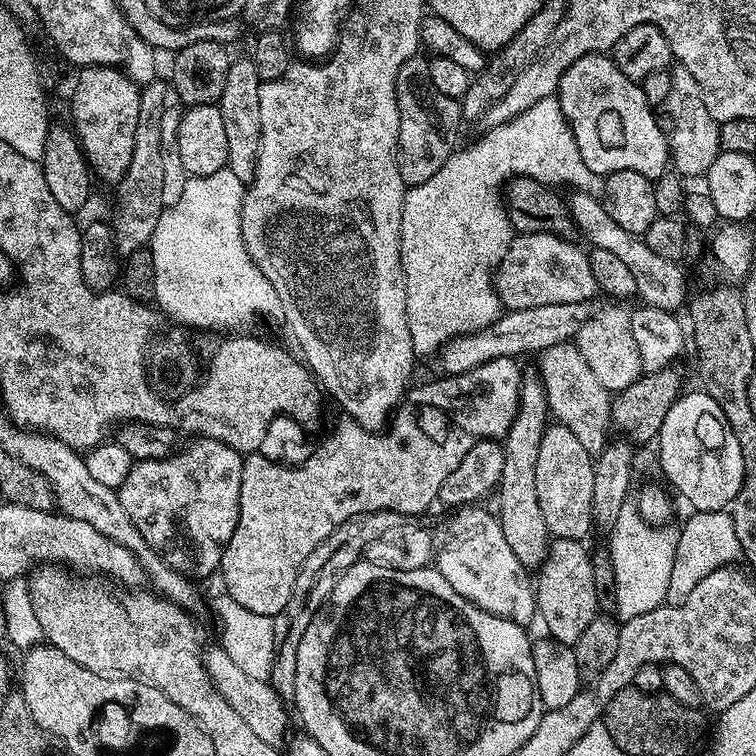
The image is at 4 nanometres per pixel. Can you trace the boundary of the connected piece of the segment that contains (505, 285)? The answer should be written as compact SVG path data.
M525 232L517 235L494 273L494 287L501 305L507 311L513 312L530 310L534 306L554 306L554 302L583 304L591 301L591 296L597 295L598 289L594 282L594 273L590 271L588 252L571 244L572 242L571 239L555 236L553 232Z

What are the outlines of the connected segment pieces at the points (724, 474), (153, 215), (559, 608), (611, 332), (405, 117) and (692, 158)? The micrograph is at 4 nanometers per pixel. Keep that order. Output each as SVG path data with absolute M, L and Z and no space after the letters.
M703 390L695 391L681 394L666 413L666 422L662 422L658 437L660 468L672 483L671 491L676 491L689 504L689 509L722 512L736 499L744 481L742 450L718 402Z
M163 79L151 80L140 88L138 102L138 127L134 129L134 155L130 157L130 170L120 180L120 209L116 212L116 221L111 221L115 233L116 249L121 257L143 249L154 234L154 226L158 226L158 218L165 210L162 200L163 168L161 123L165 95L169 85Z
M553 539L548 546L548 556L538 569L534 580L536 611L539 623L548 627L547 635L560 644L574 646L586 631L586 626L598 614L594 594L592 552L584 549L578 540Z
M612 306L616 308L604 308L593 311L592 315L580 325L580 329L576 331L576 339L574 341L576 349L582 354L582 358L586 358L586 362L590 366L590 370L598 377L598 382L602 382L602 386L610 394L615 394L626 390L626 386L630 386L632 382L642 375L640 366L640 355L638 354L638 342L634 342L634 330L632 329L632 317L627 311L623 312L623 307Z
M417 54L411 56L398 70L396 101L398 102L400 125L398 126L398 142L396 143L398 149L396 161L404 183L408 186L426 182L426 178L434 178L434 174L438 174L438 170L442 170L442 166L452 157L452 153L457 151L456 139L460 136L460 124L462 125L459 99L447 97L434 86L433 79L430 78L429 61L427 55Z
M676 66L671 69L670 94L666 111L672 119L670 128L670 164L675 171L685 178L691 176L703 177L710 170L714 158L720 153L718 130L720 125L714 118L710 118L710 110L706 110L704 91L698 86L698 81L690 70Z

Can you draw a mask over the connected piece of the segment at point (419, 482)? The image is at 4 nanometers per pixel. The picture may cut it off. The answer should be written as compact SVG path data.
M494 358L494 362L486 362L461 376L444 376L433 384L413 387L391 417L390 427L381 432L368 432L355 420L340 418L336 429L317 446L316 456L301 468L287 468L287 463L266 460L259 454L245 455L237 528L218 569L219 575L224 575L226 592L255 614L277 616L290 599L302 562L342 522L367 512L394 512L404 518L416 518L423 508L435 505L442 482L454 474L458 462L466 458L466 450L480 440L500 440L510 430L520 405L522 368L516 364L519 363L513 358Z

